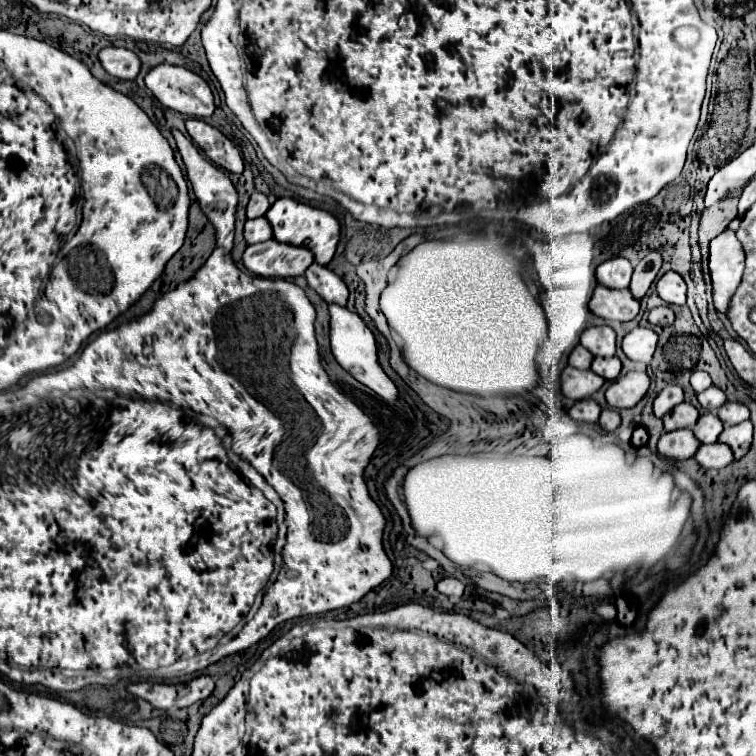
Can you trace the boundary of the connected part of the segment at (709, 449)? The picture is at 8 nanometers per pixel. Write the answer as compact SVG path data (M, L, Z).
M714 442L714 444L702 444L694 456L698 464L706 470L720 470L734 462L734 454L726 444Z

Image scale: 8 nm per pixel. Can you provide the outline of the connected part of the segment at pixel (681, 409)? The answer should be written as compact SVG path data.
M682 402L680 406L672 408L672 410L662 418L662 422L664 422L664 432L672 432L672 430L680 430L680 428L690 428L690 426L696 424L698 416L700 416L700 414L698 414L698 410L696 410L692 404Z

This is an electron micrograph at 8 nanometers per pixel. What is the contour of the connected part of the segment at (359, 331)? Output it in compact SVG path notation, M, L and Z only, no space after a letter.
M330 304L330 344L332 344L332 354L334 354L336 362L352 378L356 378L360 384L368 386L370 390L374 390L386 402L394 402L396 400L398 390L396 390L394 382L384 374L384 370L378 364L374 334L372 334L372 330L364 324L364 320L358 314L354 314L348 308L342 308L338 304Z

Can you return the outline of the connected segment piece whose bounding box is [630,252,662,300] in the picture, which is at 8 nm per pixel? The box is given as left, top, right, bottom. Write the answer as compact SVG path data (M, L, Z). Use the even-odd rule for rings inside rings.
M650 252L646 258L640 260L640 264L634 268L632 282L630 282L630 292L634 298L640 300L648 292L648 288L654 282L660 266L662 266L662 258L656 252Z

